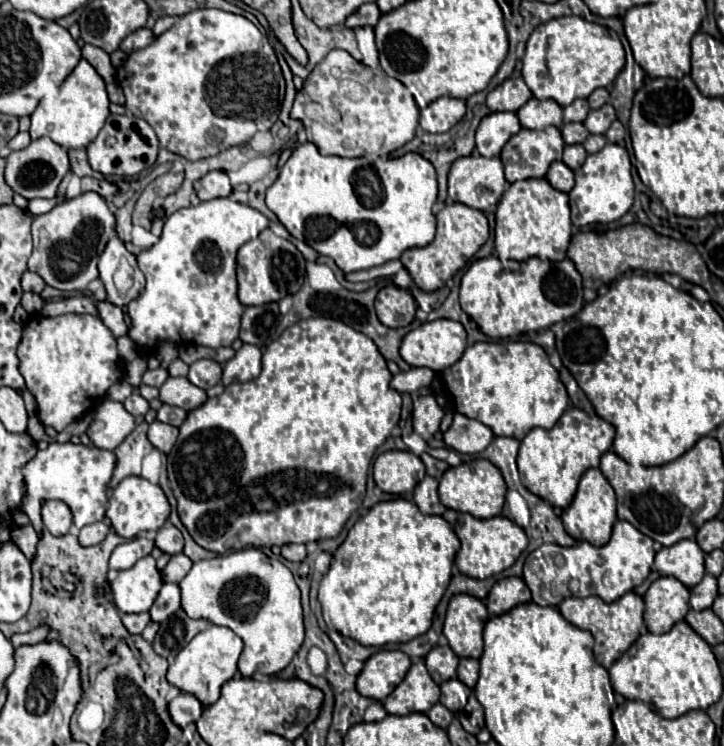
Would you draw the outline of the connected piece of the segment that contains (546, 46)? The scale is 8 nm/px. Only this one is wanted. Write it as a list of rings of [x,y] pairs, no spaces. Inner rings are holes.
[[[562,16],[538,26],[522,60],[522,78],[538,100],[554,100],[562,108],[576,98],[588,98],[596,88],[606,88],[624,68],[624,48],[618,34],[580,16]]]

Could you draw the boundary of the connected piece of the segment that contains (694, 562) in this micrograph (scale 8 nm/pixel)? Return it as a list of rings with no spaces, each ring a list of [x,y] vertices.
[[[680,540],[656,554],[654,568],[662,576],[680,580],[686,588],[694,588],[704,576],[704,552],[694,540]]]

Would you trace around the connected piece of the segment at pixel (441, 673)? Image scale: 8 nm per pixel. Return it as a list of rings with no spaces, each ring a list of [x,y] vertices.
[[[434,646],[426,654],[426,668],[436,684],[442,684],[456,676],[458,656],[448,646]]]

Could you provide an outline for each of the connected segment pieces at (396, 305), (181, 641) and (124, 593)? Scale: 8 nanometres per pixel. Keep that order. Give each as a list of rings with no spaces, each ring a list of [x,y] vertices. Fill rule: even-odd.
[[[386,286],[376,296],[378,320],[388,328],[402,328],[414,320],[416,302],[414,298],[396,286]]]
[[[180,608],[160,624],[154,640],[154,650],[164,658],[172,658],[204,628],[208,628],[208,620],[188,618],[186,612]]]
[[[152,556],[140,558],[132,568],[120,570],[106,586],[108,600],[122,614],[140,614],[150,612],[164,580],[160,570],[156,568],[156,560]]]

